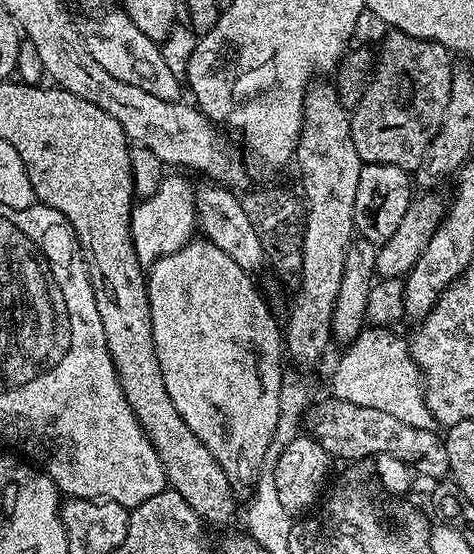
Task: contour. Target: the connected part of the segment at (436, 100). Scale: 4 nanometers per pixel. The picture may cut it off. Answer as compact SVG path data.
M400 30L388 32L380 46L380 54L378 50L372 80L362 100L350 114L354 148L358 148L361 163L394 164L403 170L415 171L424 161L434 136L438 136L438 128L442 128L442 115L446 113L446 104L450 100L453 65L453 55L442 44L430 38L415 38Z

